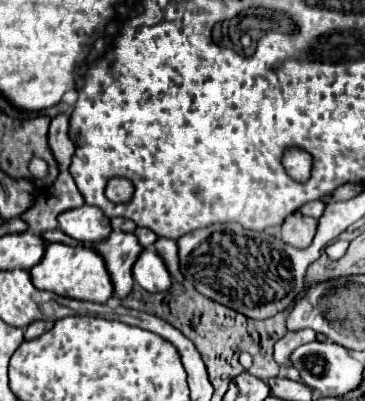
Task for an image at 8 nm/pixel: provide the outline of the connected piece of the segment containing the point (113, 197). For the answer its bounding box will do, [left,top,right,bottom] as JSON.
[105,177,134,203]

